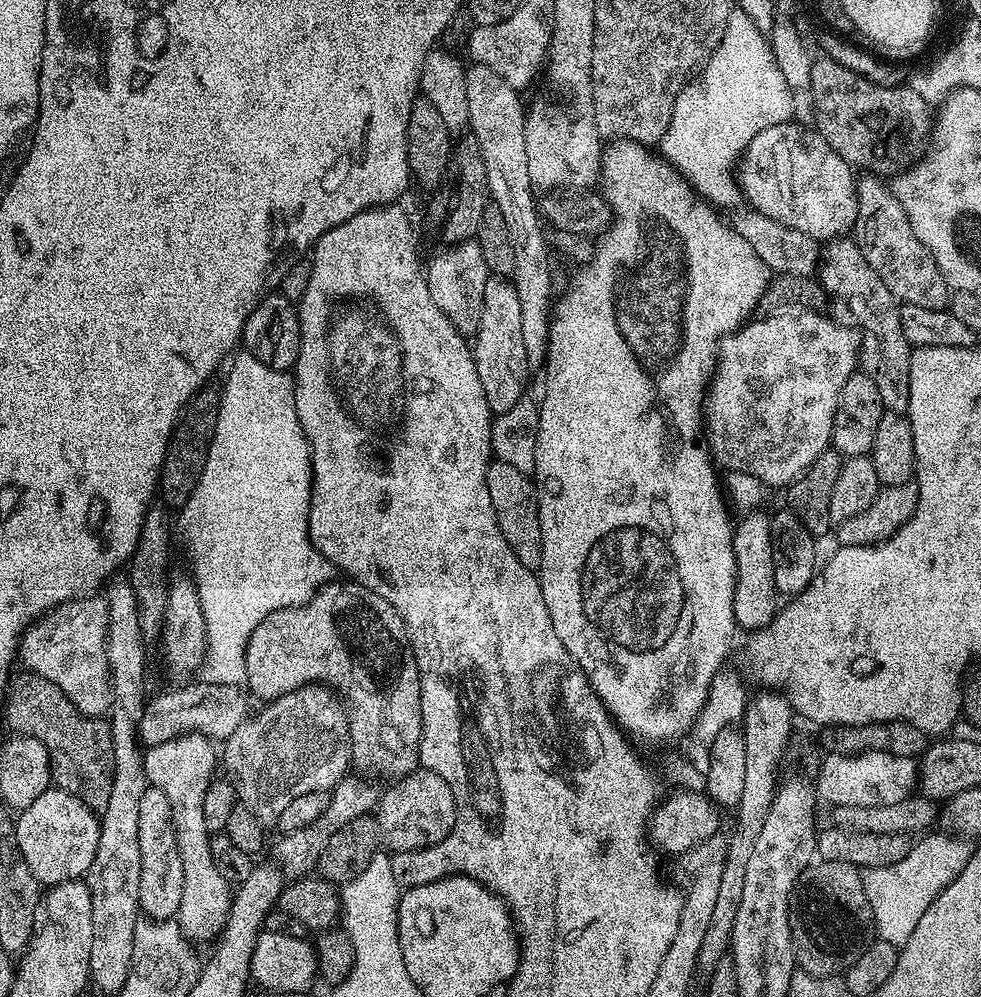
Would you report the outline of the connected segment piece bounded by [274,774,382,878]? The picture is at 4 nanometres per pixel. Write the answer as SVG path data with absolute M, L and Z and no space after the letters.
M345 775L344 779L337 782L328 792L330 806L326 814L322 814L317 821L310 822L310 826L302 826L302 830L285 832L279 837L281 840L276 844L274 860L285 877L299 878L315 873L322 858L322 850L326 850L330 838L334 838L334 834L338 834L338 830L342 830L346 822L354 822L354 818L375 813L382 792L379 787L376 789L372 784L375 783L363 775Z

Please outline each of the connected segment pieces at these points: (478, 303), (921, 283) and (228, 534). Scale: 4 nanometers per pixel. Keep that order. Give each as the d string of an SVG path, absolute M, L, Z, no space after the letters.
M466 240L463 244L444 246L441 249L441 252L429 264L428 261L426 264L426 279L430 298L434 298L434 306L443 310L446 318L450 318L450 322L454 322L454 326L465 338L475 337L482 318L482 294L486 294L486 282L490 275L486 266L486 258L482 254L482 246L477 244L475 240Z
M864 174L857 179L858 214L854 239L866 262L874 266L874 271L889 287L899 303L925 307L926 310L946 310L951 301L951 289L947 280L938 270L938 262L918 242L902 202L898 202L891 187L875 174Z
M247 350L237 351L235 356L236 361L233 362L232 369L229 370L228 377L225 378L224 384L222 383L220 388L220 409L216 419L214 438L210 442L210 450L206 458L206 466L202 470L202 478L198 482L194 494L190 494L190 498L179 513L180 520L184 523L184 544L188 547L188 560L192 563L190 576L196 581L208 635L208 648L204 652L202 665L203 679L209 684L225 684L226 686L240 686L247 681L246 646L250 642L250 634L254 634L254 630L262 622L262 618L283 608L304 604L333 579L332 572L334 573L332 563L317 548L312 547L312 540L308 536L310 498L312 497L312 450L308 439L304 436L302 426L298 422L298 410L294 402L296 385L293 377L287 371L272 369L263 364L258 357L252 356Z

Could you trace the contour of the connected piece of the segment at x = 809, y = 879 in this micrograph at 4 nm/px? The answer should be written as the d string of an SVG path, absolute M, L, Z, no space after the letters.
M823 859L809 864L792 887L788 921L799 971L812 976L843 973L874 939L872 911L861 869L846 862Z

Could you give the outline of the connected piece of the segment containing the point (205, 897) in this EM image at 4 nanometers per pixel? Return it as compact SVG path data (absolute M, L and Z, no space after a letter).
M188 732L185 736L175 736L161 744L153 744L144 752L144 769L149 785L162 794L166 794L166 802L170 802L172 821L176 827L178 838L178 850L182 854L182 902L178 913L178 923L184 936L191 942L197 940L215 941L224 930L224 924L228 920L228 912L232 908L232 897L234 895L233 885L229 884L222 874L218 874L218 866L214 866L214 858L210 854L208 845L210 833L206 830L206 817L202 814L202 801L206 798L206 790L211 786L217 764L218 748L213 741L198 732Z

